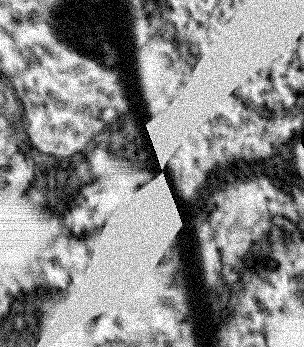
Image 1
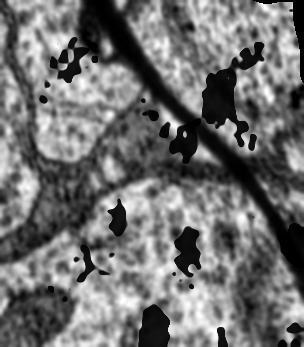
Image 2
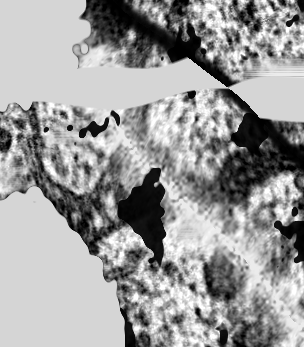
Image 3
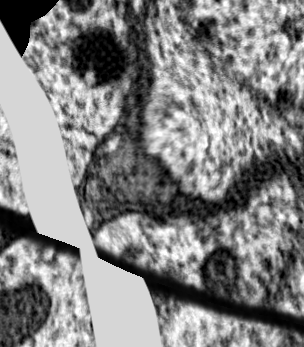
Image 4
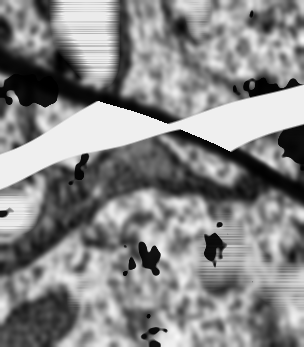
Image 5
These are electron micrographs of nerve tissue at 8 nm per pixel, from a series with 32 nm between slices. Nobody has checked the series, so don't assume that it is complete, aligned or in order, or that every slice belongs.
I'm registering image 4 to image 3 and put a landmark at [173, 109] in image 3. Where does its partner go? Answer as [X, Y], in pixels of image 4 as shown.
[187, 130]

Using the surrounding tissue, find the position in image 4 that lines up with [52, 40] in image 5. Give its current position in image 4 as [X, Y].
[76, 34]

